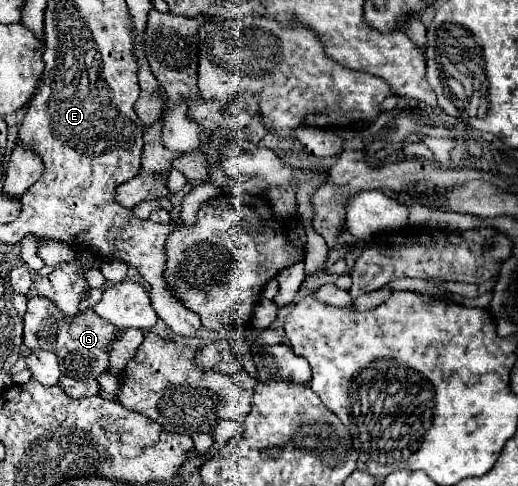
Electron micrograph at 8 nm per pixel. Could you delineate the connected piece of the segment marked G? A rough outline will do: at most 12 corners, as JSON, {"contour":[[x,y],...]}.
{"contour":[[28,300],[23,344],[68,356],[66,396],[100,392],[120,332],[96,312],[68,318]]}

